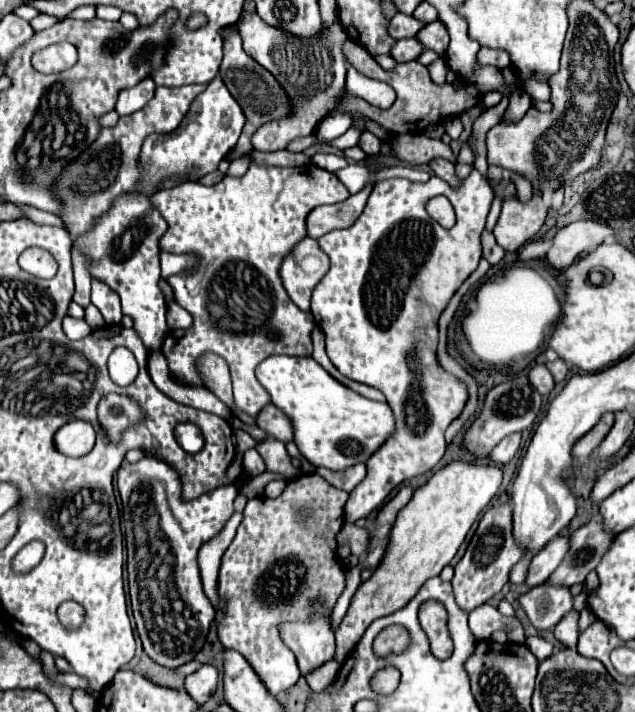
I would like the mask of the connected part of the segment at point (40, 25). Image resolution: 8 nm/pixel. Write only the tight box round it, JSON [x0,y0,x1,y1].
[30,15,60,31]

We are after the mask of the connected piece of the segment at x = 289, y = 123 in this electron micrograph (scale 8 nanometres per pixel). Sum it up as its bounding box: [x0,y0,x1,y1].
[238,13,348,151]

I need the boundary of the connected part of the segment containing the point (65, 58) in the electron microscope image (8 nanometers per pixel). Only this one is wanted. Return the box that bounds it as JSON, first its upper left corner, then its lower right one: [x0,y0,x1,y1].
[32,42,76,74]

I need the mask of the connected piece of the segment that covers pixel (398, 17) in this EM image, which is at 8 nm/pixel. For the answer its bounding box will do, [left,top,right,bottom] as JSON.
[390,13,424,39]

